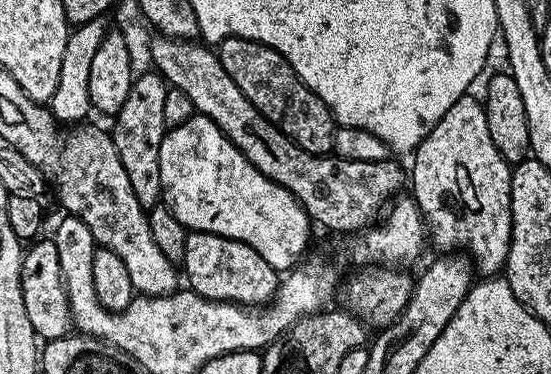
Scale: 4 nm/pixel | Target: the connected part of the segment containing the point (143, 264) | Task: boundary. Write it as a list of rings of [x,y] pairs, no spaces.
[[[101,189],[103,193],[67,193],[67,201],[73,207],[87,207],[79,209],[79,216],[88,226],[92,237],[100,240],[103,248],[111,243],[119,248],[119,257],[131,280],[131,288],[136,294],[148,297],[170,295],[176,292],[181,277],[175,274],[172,258],[167,257],[157,243],[152,240],[150,216],[144,213],[143,203],[134,198],[133,191],[127,189]]]

